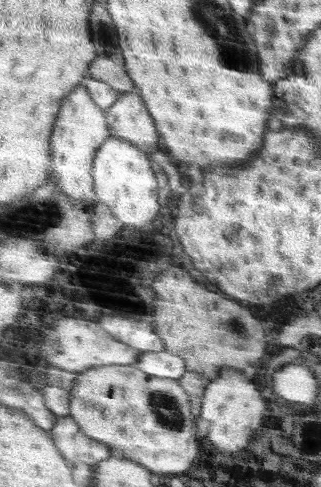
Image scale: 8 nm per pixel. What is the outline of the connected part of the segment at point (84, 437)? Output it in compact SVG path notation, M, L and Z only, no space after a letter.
M71 416L60 417L51 431L55 443L63 447L63 455L73 463L98 465L113 455L110 445L87 435Z

